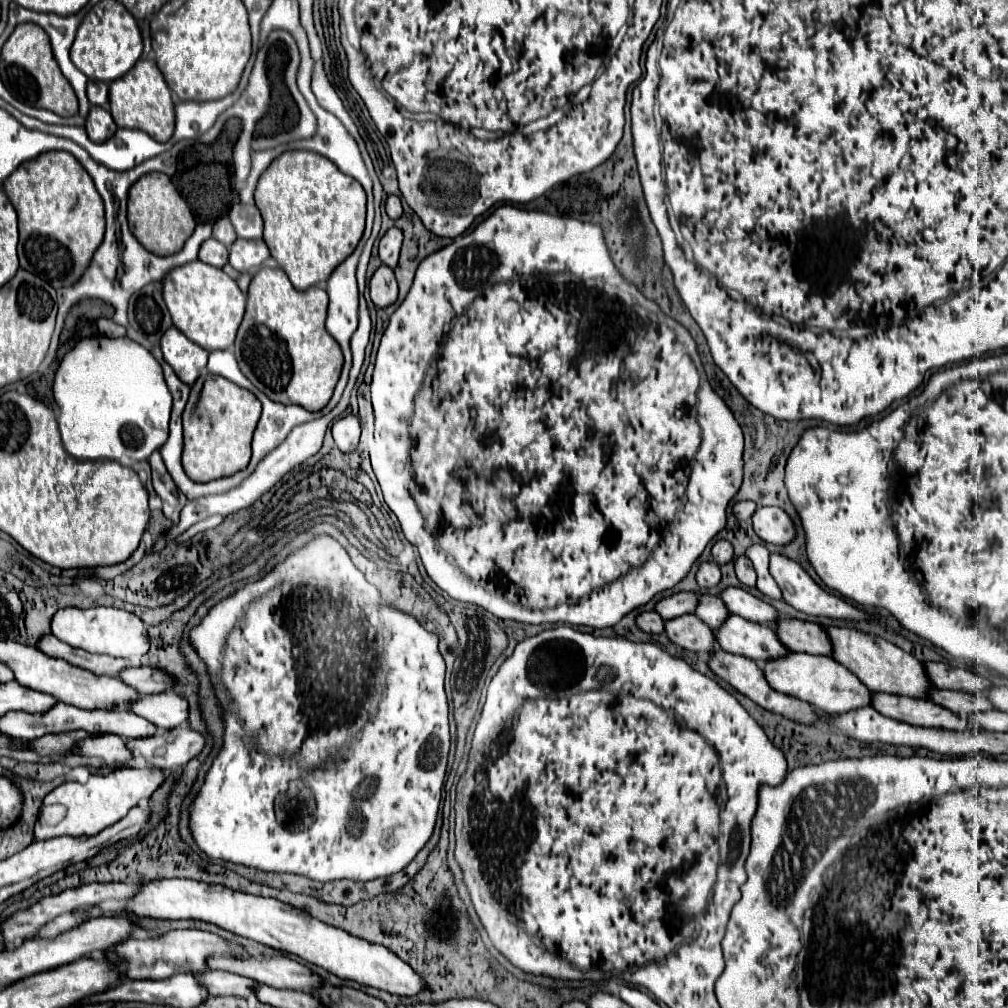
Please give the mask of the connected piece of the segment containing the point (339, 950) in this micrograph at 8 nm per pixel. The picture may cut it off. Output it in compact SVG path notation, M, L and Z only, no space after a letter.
M162 879L140 887L140 893L130 899L126 911L134 917L154 917L154 919L202 919L228 929L240 937L254 939L262 945L274 947L302 957L304 961L318 965L342 979L356 981L360 985L370 985L392 995L414 997L428 989L426 981L404 963L398 955L382 945L368 943L366 939L354 937L342 929L334 929L302 909L290 907L276 899L264 899L240 891L232 891L224 885L210 885L190 879Z

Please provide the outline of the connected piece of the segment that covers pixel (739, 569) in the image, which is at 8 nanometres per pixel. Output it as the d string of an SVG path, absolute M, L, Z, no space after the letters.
M738 557L736 563L734 563L734 569L736 569L736 577L742 585L756 587L756 571L754 571L748 557Z

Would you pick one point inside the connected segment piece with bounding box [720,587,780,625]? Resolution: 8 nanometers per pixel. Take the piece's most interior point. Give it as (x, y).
(741, 602)

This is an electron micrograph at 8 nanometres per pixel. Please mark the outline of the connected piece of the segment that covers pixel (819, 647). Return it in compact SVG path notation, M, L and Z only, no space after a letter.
M780 619L776 623L776 633L782 637L782 643L790 647L794 653L810 653L810 655L832 655L832 643L828 631L816 623L798 621L798 619Z

